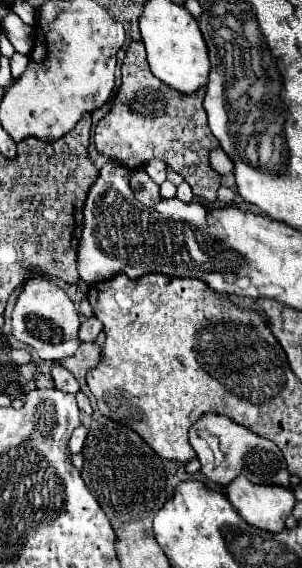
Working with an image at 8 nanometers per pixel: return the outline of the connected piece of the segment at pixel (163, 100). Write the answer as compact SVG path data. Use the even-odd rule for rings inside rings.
M131 41L127 45L127 55L121 65L121 81L111 111L97 123L97 151L129 169L143 167L151 159L161 159L191 185L195 197L215 201L221 175L209 165L209 153L219 147L219 141L207 127L207 115L203 109L205 89L201 87L195 95L179 95L179 91L171 91L171 87L155 79L149 71L141 41Z

